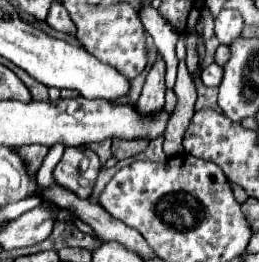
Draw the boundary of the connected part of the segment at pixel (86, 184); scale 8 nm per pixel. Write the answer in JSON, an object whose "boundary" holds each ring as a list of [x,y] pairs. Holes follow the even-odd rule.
{"boundary":[[[77,146],[77,150],[65,150],[61,162],[55,166],[53,176],[55,176],[57,184],[75,192],[79,198],[89,198],[99,168],[101,168],[99,156],[87,146]],[[83,158],[89,158],[89,162],[91,162],[85,172],[79,168]]]}

